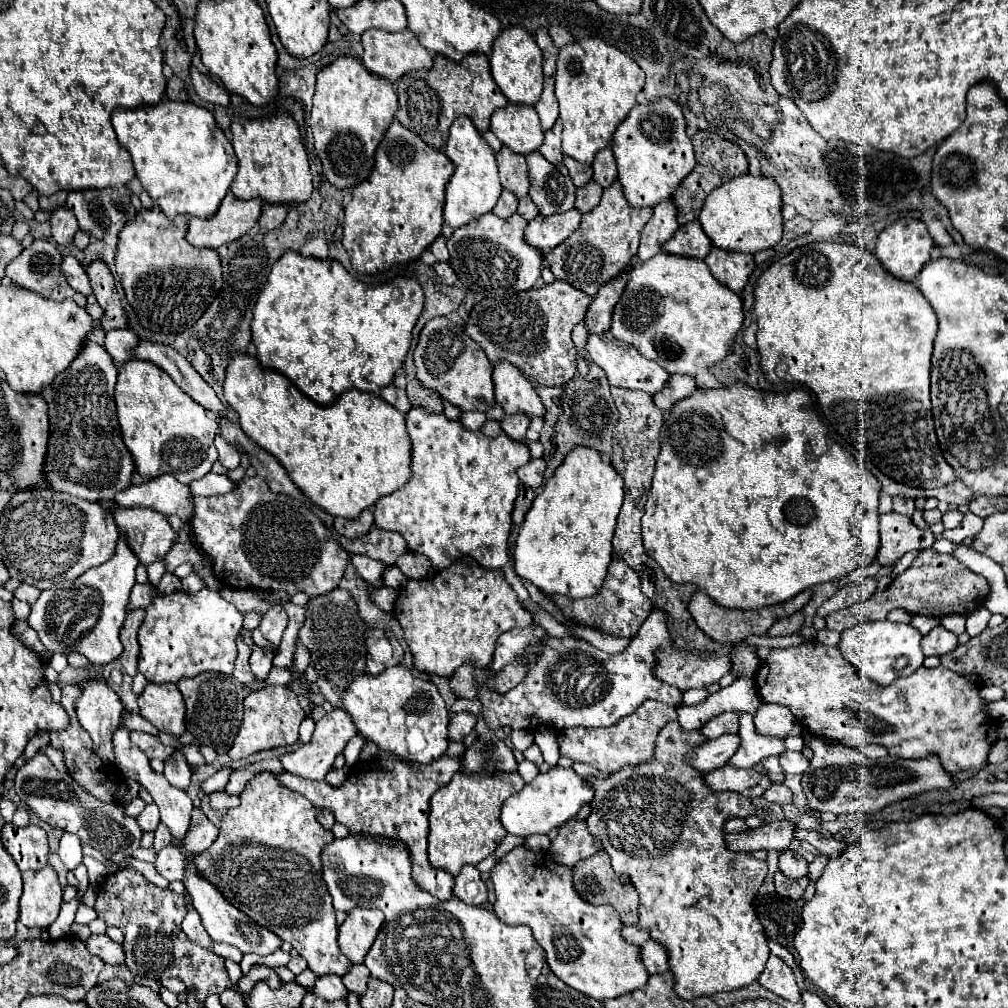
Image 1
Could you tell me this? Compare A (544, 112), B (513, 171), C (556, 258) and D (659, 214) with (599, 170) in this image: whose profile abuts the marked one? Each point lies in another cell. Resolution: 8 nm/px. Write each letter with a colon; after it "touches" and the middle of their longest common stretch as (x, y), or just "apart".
A: apart
B: apart
C: touches (610, 183)
D: apart

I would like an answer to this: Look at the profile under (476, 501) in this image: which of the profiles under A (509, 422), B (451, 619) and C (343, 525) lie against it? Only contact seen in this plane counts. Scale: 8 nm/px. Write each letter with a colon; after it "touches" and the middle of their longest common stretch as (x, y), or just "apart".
A: touches (512, 437)
B: touches (473, 561)
C: touches (373, 515)

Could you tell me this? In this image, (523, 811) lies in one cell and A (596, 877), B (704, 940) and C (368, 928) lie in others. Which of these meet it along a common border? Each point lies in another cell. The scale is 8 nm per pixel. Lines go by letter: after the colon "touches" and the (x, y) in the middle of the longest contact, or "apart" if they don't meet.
A: apart
B: touches (591, 789)
C: apart

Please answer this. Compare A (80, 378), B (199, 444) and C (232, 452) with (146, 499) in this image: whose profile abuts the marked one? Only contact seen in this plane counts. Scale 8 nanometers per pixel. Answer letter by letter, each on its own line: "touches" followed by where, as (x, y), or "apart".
A: touches (120, 490)
B: touches (172, 476)
C: apart

